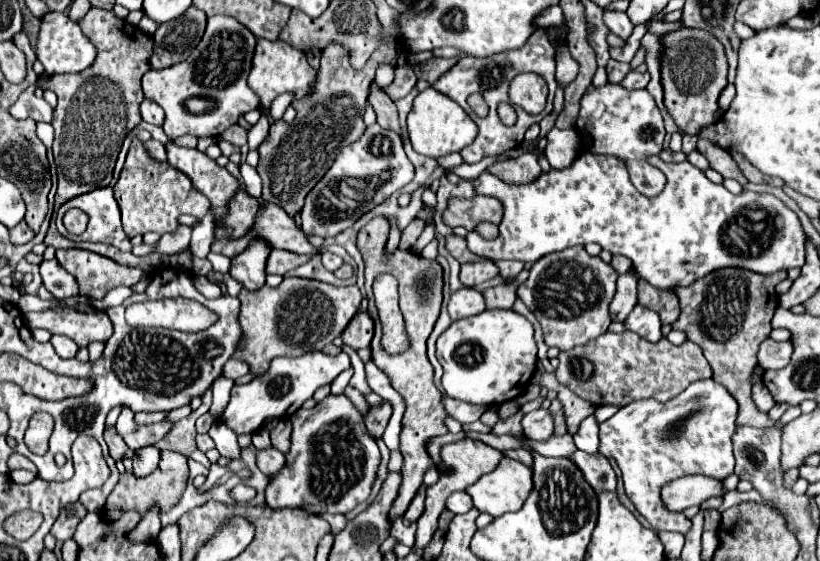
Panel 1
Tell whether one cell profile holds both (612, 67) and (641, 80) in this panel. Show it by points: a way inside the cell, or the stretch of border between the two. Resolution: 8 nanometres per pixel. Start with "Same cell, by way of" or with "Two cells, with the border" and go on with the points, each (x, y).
Two cells, with the border (621, 85), (621, 81), (625, 78), (625, 75), (628, 75), (632, 70)

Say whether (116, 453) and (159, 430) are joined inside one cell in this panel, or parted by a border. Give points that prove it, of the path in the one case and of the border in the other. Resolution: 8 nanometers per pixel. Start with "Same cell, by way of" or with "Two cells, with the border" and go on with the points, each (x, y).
Two cells, with the border (115, 427), (116, 430), (119, 432), (119, 435), (122, 437), (122, 440), (125, 440), (125, 443), (127, 444), (127, 447), (129, 449)

